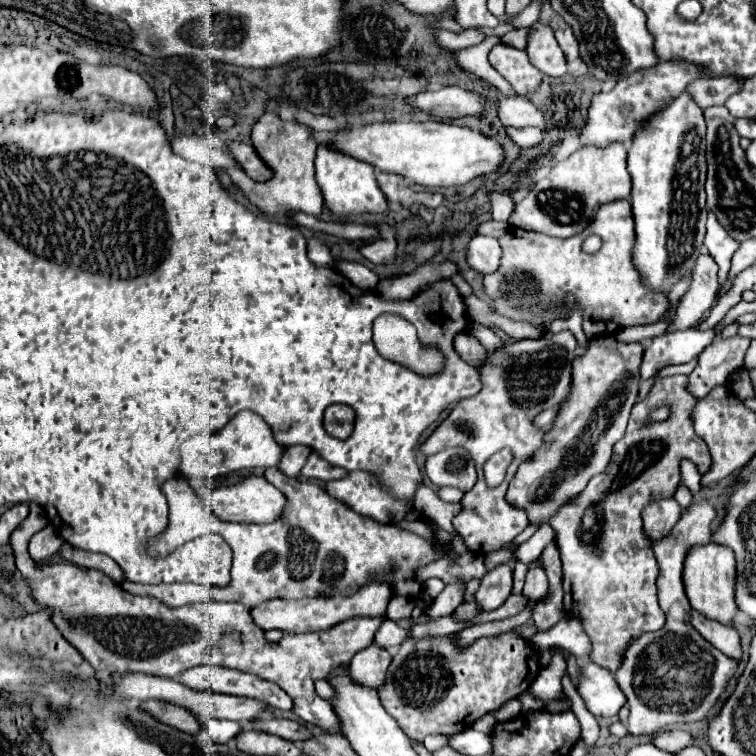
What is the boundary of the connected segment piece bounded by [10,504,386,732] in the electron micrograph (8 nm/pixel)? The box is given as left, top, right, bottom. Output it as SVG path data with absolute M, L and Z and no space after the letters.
M30 504L28 520L12 532L10 540L16 554L16 566L32 590L32 600L50 612L52 624L96 670L102 674L144 672L178 678L184 670L202 664L236 668L278 684L294 700L292 712L304 722L312 722L324 732L330 732L332 728L338 730L334 708L328 700L316 694L314 680L326 680L334 668L348 664L356 652L370 646L386 616L360 616L356 620L344 620L336 624L336 628L324 632L290 632L278 642L268 642L264 630L254 624L248 608L236 602L206 602L168 608L156 598L132 596L120 590L100 570L82 570L76 564L64 563L38 566L26 548L30 536L44 526L40 506Z

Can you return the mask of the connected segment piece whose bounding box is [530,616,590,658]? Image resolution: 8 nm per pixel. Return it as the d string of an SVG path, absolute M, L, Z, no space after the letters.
M564 616L558 624L554 624L550 630L538 632L530 638L534 642L534 648L548 650L548 648L562 648L578 658L588 658L588 636L584 634L580 622L574 616Z

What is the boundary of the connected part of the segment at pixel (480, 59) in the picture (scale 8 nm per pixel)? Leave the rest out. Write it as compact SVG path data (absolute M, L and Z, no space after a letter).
M488 36L482 44L476 44L472 48L464 48L464 50L454 50L454 60L460 68L474 72L476 76L498 86L504 94L514 94L510 84L488 64L488 52L492 50L492 46L496 46L500 42L502 42L500 36Z

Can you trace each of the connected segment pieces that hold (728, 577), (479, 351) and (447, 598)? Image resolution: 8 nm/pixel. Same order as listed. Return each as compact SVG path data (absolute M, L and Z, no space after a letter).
M704 544L704 546L692 546L688 550L688 556L684 560L684 590L694 610L702 612L704 616L718 620L722 624L732 624L732 618L736 614L736 602L734 602L734 580L736 580L736 562L734 552L728 546L720 544Z
M460 332L454 340L454 348L456 352L462 356L464 362L472 364L472 366L478 366L484 362L484 358L488 356L488 350L474 338L470 336L468 332Z
M464 583L447 584L428 610L430 619L437 619L451 614L462 603L465 590Z

